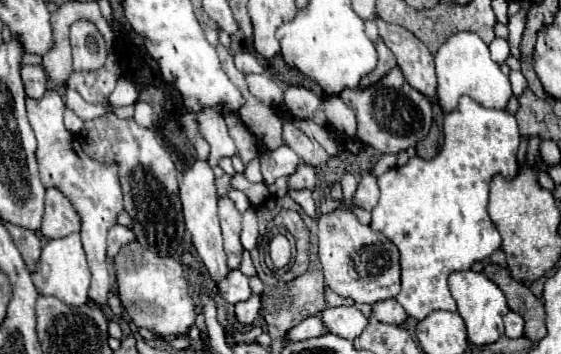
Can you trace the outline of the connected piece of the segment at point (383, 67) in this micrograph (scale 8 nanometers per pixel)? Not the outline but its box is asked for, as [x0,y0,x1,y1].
[360,39,396,89]

